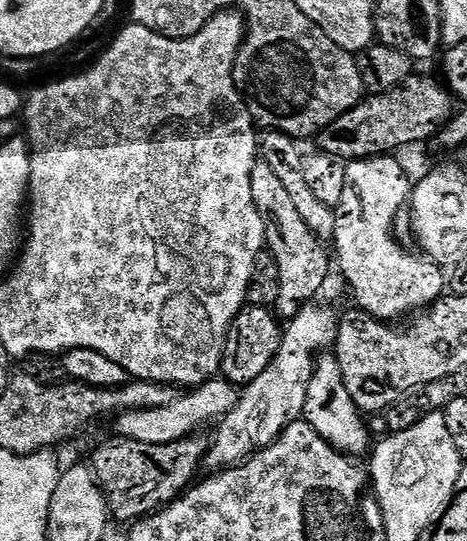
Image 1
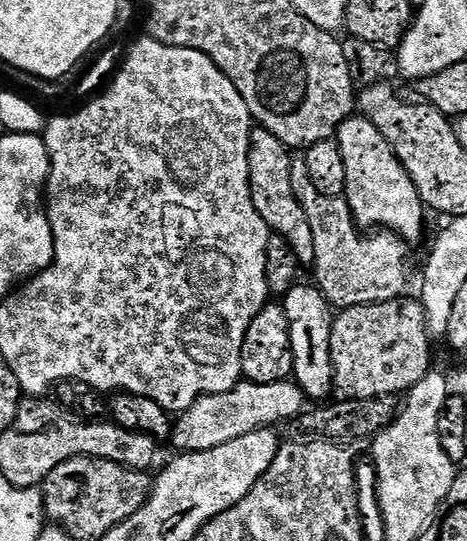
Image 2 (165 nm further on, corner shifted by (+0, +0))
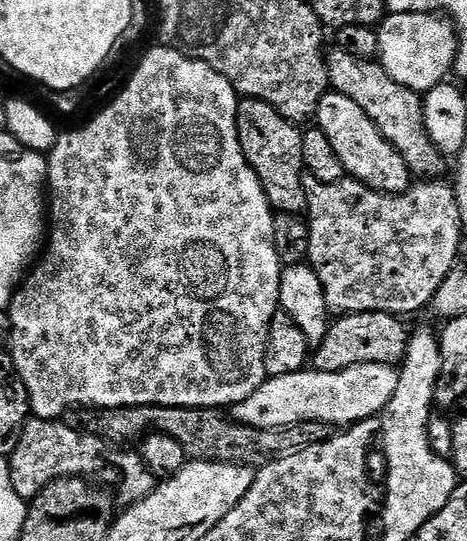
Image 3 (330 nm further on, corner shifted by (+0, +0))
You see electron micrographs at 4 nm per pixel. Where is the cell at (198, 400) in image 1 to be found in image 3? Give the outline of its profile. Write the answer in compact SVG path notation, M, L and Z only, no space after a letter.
M359 364L341 372L301 370L273 376L250 398L231 405L230 415L238 424L255 428L288 428L302 422L351 426L379 417L398 390L399 371L391 364Z

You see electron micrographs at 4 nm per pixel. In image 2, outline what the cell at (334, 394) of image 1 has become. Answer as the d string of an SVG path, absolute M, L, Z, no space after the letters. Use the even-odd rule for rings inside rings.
M297 283L282 296L282 307L288 319L290 346L292 347L292 376L294 382L304 391L305 397L312 402L320 399L334 388L332 378L332 337L333 309L320 289L311 283ZM309 284L309 285L308 285Z

